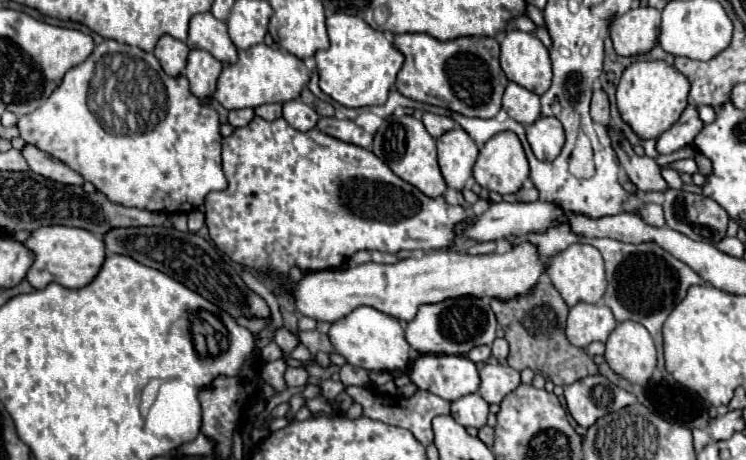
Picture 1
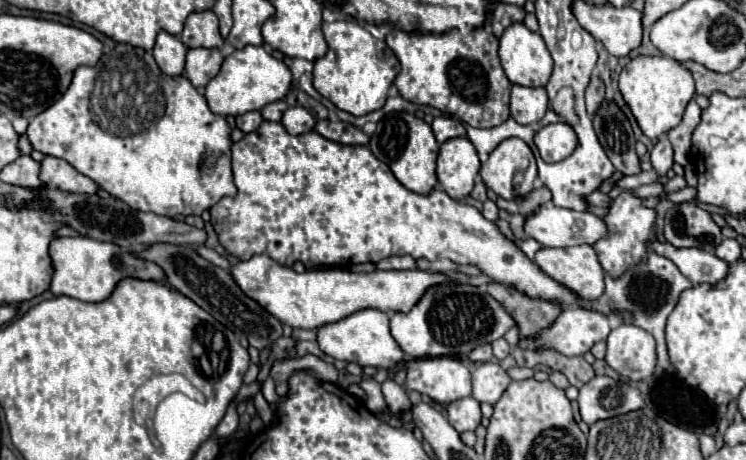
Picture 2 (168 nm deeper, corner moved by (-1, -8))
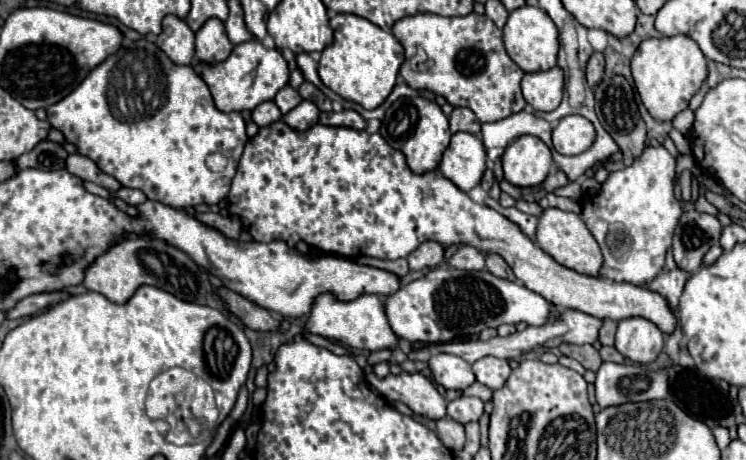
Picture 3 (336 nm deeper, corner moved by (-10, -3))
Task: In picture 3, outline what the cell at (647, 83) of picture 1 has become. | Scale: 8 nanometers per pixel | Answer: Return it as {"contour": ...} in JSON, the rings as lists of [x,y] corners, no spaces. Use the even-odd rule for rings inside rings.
{"contour":[[[686,34],[648,38],[638,46],[632,58],[632,76],[646,110],[660,122],[672,120],[678,112],[688,108],[688,100],[706,80],[706,56],[702,54],[700,46]]]}

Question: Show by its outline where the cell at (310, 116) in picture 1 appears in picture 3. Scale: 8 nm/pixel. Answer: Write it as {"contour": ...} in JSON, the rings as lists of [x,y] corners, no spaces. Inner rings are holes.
{"contour":[[[304,100],[304,102],[300,102],[296,108],[292,108],[288,114],[284,114],[284,122],[286,122],[290,128],[294,128],[294,130],[304,132],[306,128],[310,128],[310,126],[314,126],[314,124],[318,122],[318,114],[320,114],[320,112],[318,112],[316,104]]]}

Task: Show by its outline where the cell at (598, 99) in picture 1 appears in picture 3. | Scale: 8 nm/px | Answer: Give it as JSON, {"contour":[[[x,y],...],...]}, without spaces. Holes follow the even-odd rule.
{"contour":[[[594,52],[586,64],[586,80],[590,88],[594,88],[598,80],[602,80],[602,74],[604,74],[604,56],[602,52]]]}

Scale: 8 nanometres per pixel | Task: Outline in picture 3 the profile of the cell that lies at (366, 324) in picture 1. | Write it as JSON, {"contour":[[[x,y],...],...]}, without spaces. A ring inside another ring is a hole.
{"contour":[[[332,292],[318,294],[312,302],[312,310],[304,328],[310,334],[340,340],[346,346],[372,350],[372,352],[382,348],[394,348],[398,344],[398,338],[394,336],[390,324],[386,324],[386,312],[382,312],[382,300],[376,294],[360,294],[350,302],[338,300]]]}

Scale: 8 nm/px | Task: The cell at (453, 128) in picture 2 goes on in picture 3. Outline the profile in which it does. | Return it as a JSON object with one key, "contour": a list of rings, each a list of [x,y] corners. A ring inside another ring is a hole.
{"contour":[[[454,108],[450,114],[450,132],[470,132],[478,134],[480,132],[480,122],[476,120],[474,112],[470,108]]]}

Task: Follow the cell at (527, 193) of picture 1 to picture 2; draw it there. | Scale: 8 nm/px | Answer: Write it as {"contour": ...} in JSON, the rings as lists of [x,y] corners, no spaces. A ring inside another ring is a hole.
{"contour":[[[541,187],[541,189],[535,189],[531,191],[525,201],[505,201],[505,199],[497,199],[497,207],[499,209],[505,209],[509,213],[521,213],[521,215],[527,215],[527,213],[533,213],[535,209],[539,209],[541,205],[547,205],[551,201],[551,193],[549,189]]]}

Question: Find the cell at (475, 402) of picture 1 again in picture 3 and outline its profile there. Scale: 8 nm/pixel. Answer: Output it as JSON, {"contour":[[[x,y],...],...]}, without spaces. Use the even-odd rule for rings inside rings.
{"contour":[[[460,396],[460,398],[448,402],[446,412],[452,420],[466,426],[472,420],[480,420],[480,416],[484,412],[484,402],[474,396]]]}

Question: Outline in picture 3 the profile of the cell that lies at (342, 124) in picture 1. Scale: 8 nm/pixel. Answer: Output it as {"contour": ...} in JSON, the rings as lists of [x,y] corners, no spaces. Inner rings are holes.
{"contour":[[[342,110],[342,112],[322,112],[320,124],[324,124],[324,126],[348,126],[354,130],[364,130],[366,120],[354,110]]]}

